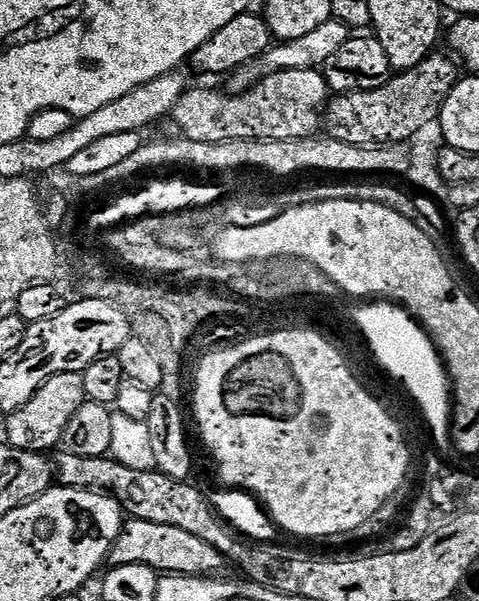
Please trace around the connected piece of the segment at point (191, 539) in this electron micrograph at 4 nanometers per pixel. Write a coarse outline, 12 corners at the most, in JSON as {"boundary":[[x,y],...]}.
{"boundary":[[128,518],[109,567],[216,576],[226,559],[170,524]]}

